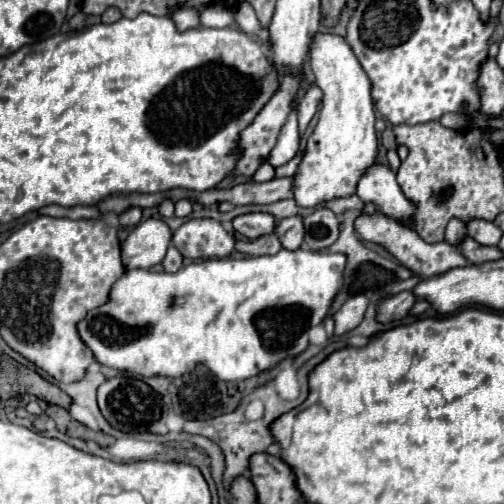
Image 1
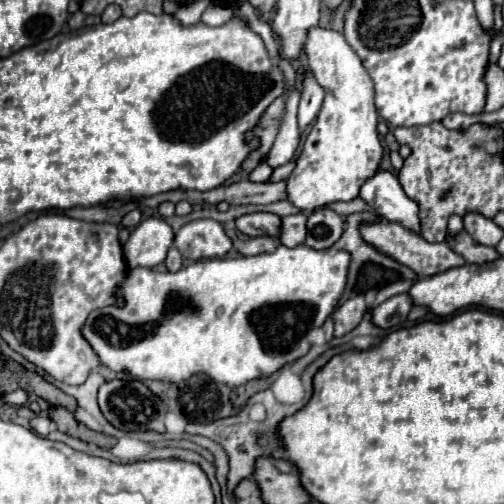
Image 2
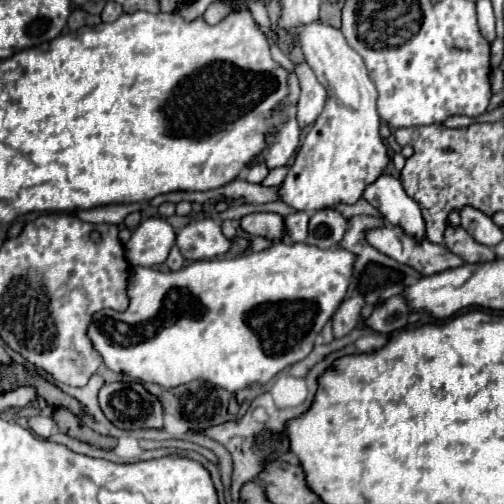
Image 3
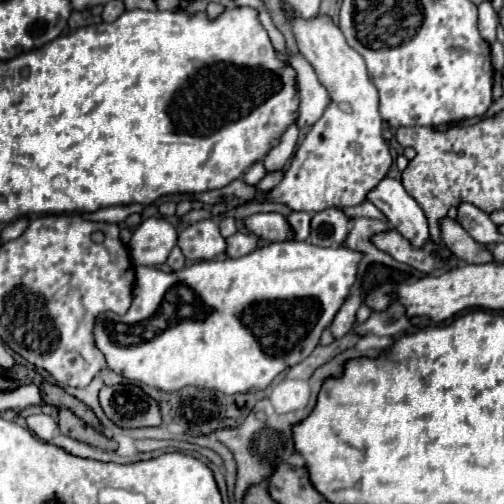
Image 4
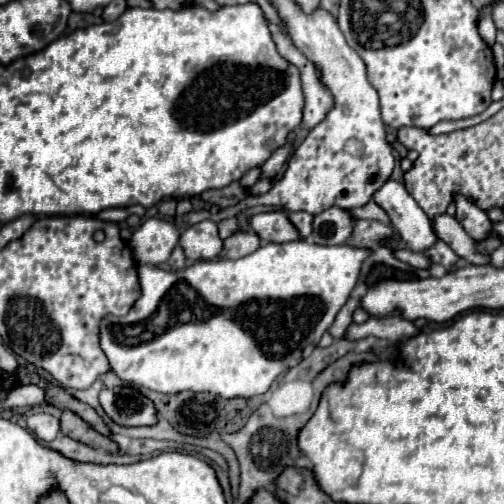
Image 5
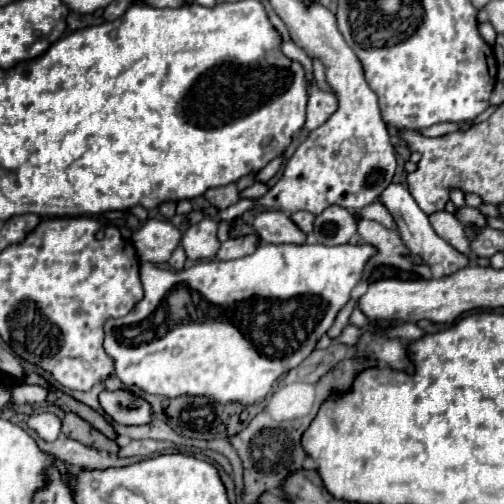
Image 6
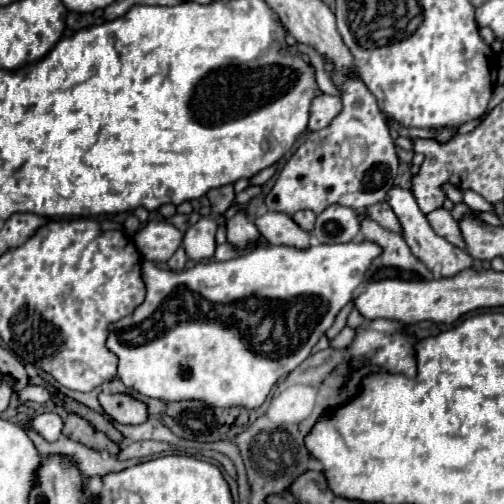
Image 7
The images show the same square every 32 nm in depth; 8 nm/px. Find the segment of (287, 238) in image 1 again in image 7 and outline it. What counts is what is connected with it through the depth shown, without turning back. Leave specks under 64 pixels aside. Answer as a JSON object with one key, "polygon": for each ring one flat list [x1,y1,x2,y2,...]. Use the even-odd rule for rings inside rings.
{"polygon":[[300,210,300,212,296,212,296,214,292,216,292,220,294,220,300,228,304,228,306,232,312,232,312,228,314,228,312,216,316,216,316,214,310,212,310,210]]}

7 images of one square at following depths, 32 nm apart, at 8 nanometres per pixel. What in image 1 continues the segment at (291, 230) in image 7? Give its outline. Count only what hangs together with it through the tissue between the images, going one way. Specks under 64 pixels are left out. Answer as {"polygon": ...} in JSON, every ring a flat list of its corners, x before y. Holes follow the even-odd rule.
{"polygon":[[256,212,256,214,244,214,244,216,236,216,232,220,232,228,234,232,250,238,250,240,256,240,264,234,270,234,276,226,276,218,270,216,270,214,262,214,262,212]]}

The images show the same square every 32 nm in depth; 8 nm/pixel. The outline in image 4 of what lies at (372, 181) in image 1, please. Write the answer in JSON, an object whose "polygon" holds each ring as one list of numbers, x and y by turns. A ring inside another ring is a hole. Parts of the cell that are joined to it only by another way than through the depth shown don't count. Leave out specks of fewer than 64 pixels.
{"polygon":[[386,176,372,192,368,192,368,202,372,202,386,216,388,224,408,238,412,246,420,248,430,242,426,216,418,202,408,196,402,182]]}

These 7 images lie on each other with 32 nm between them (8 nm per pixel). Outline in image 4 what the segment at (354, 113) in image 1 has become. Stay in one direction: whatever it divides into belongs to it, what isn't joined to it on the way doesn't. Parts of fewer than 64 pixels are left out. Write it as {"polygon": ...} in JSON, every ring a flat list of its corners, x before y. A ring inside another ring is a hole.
{"polygon":[[316,16,314,20,294,20,292,32,296,36,302,56,312,64,320,84,328,90,330,104,326,106,322,118,310,128,304,142,298,146,290,168,286,170,282,182,270,190,268,200,280,202,280,204,290,206,292,210,304,210,310,214,316,214,324,208,334,208,334,206,336,208,338,206,356,206,366,200,366,194,386,176,386,172,392,164,388,144,382,138,382,118,378,114,376,86,368,78,362,56,346,44,344,34,340,32,338,26,334,26,330,22,330,18]]}

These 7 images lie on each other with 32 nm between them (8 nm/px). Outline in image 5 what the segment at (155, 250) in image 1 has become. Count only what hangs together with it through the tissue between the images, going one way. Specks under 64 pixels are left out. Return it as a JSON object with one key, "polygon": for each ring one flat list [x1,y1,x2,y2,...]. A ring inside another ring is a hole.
{"polygon":[[148,218,134,230,130,248,138,264,162,264,178,244,178,230,162,218]]}

